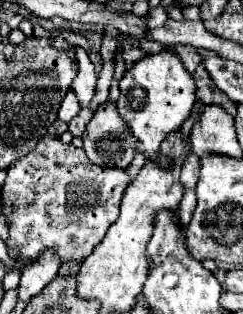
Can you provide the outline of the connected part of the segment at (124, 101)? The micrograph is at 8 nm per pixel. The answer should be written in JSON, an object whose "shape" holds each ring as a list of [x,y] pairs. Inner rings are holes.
{"shape":[[[166,50],[160,54],[148,54],[148,58],[142,58],[136,66],[132,66],[132,70],[128,70],[128,74],[124,74],[120,80],[120,98],[116,102],[116,110],[134,138],[136,154],[156,162],[162,170],[170,170],[172,158],[160,152],[160,144],[168,138],[168,134],[180,130],[180,126],[188,120],[194,102],[196,84],[190,72],[182,66],[176,54]]]}

